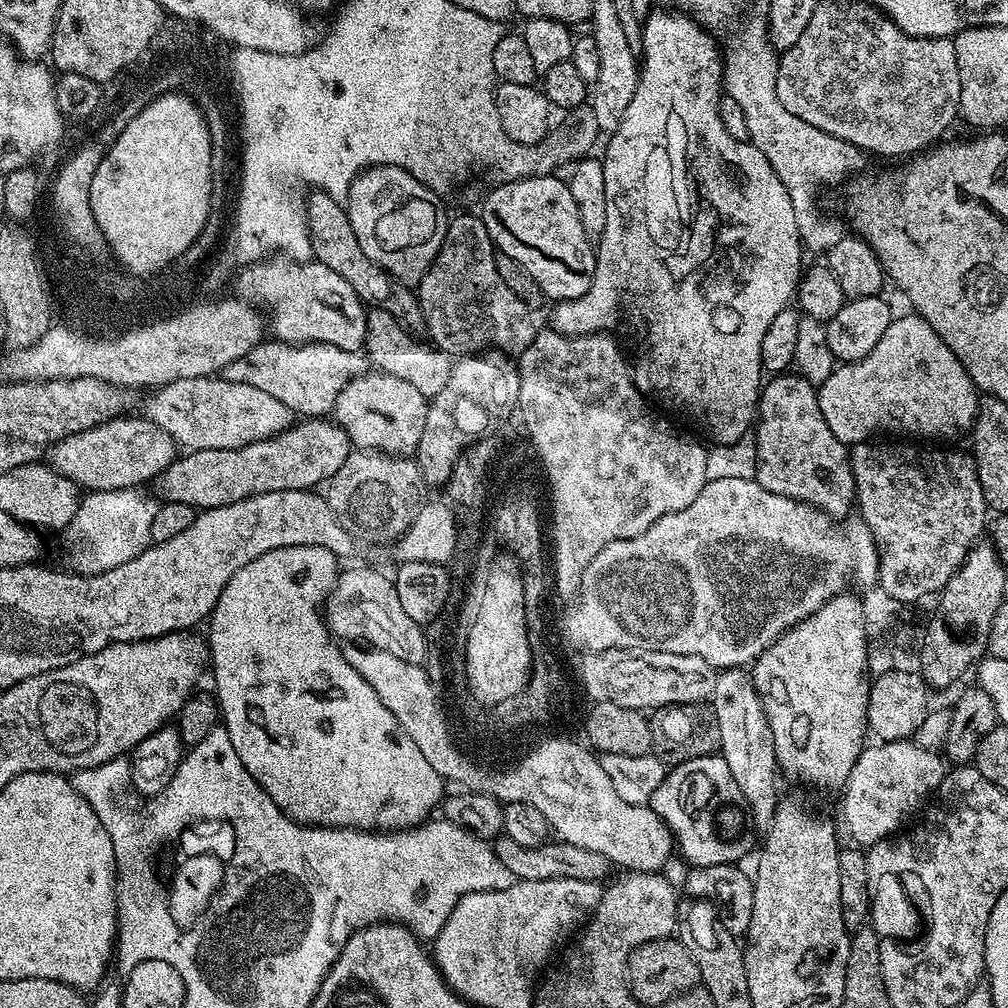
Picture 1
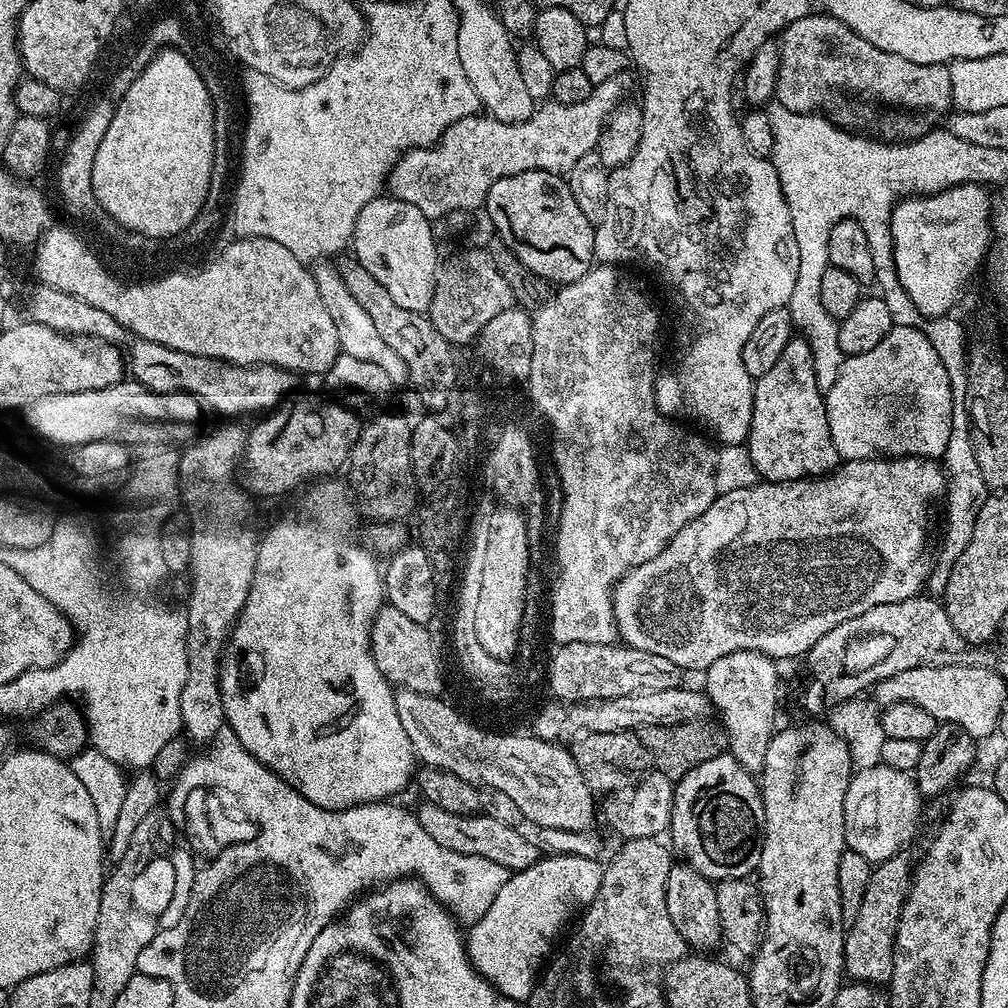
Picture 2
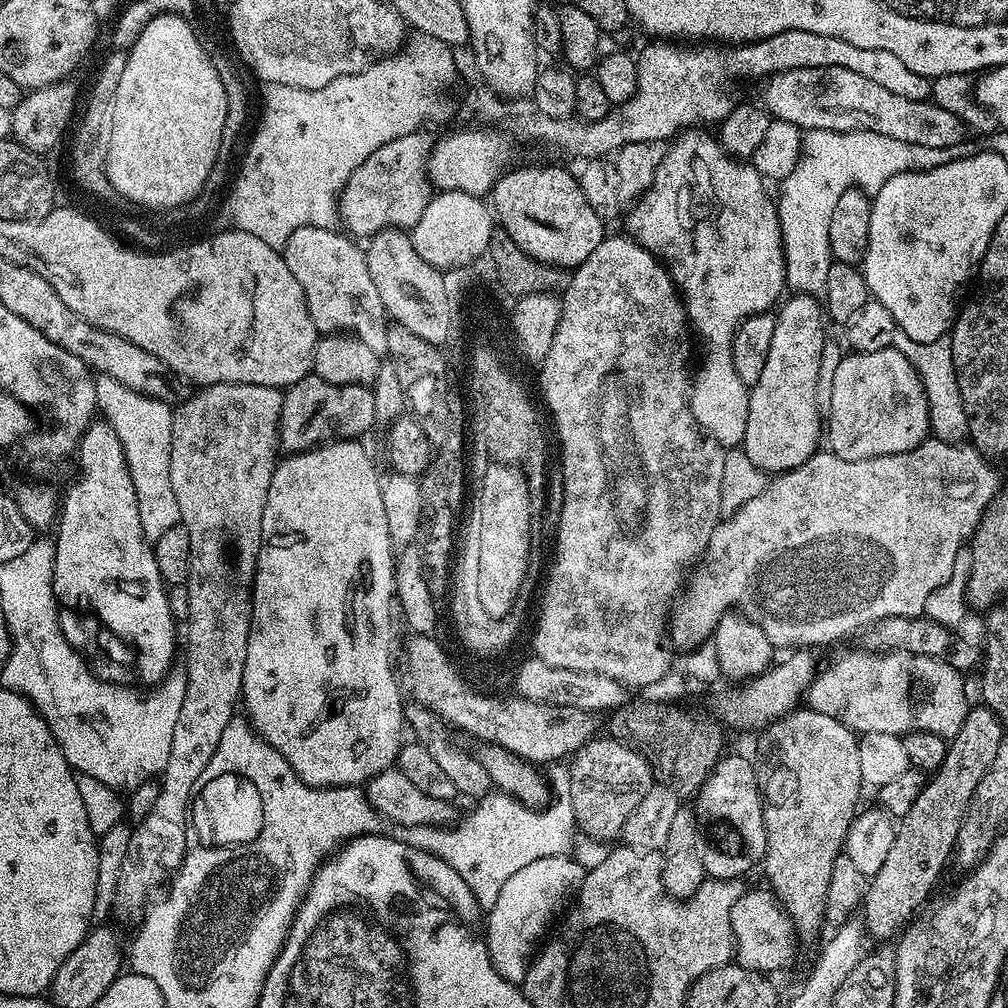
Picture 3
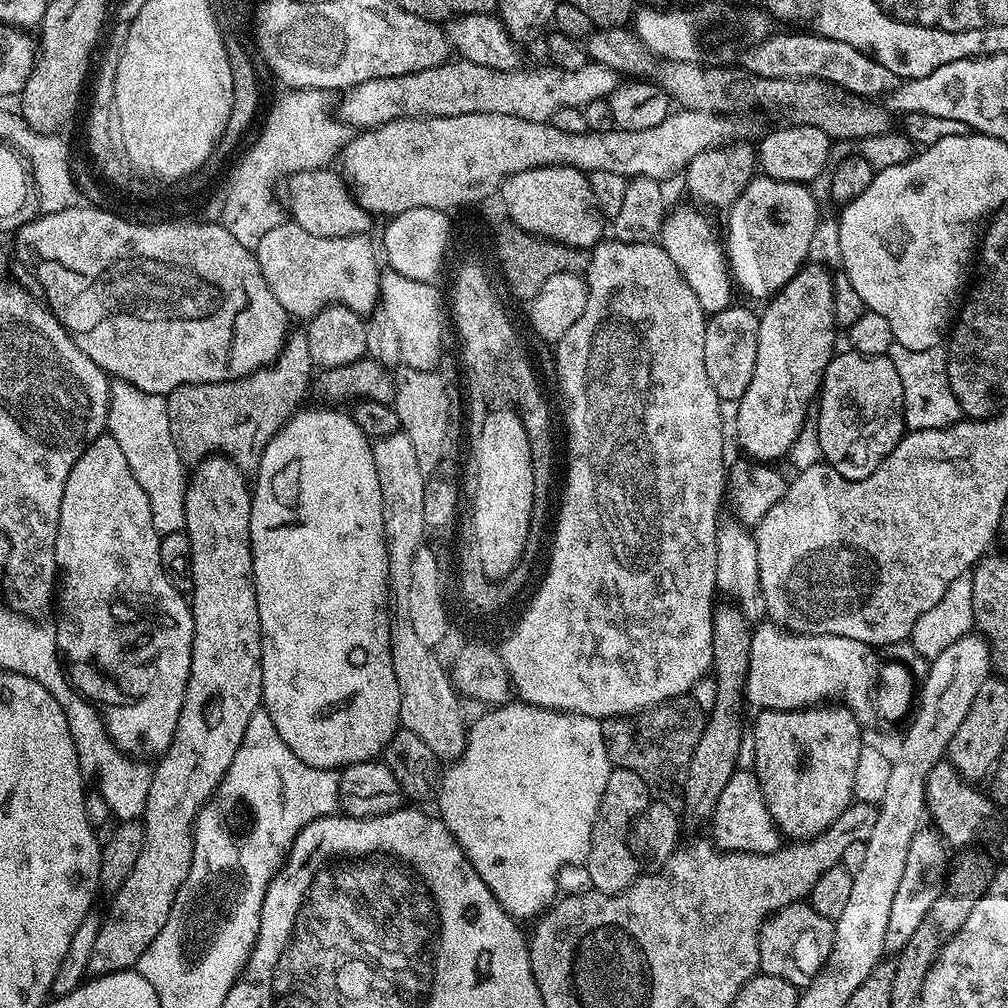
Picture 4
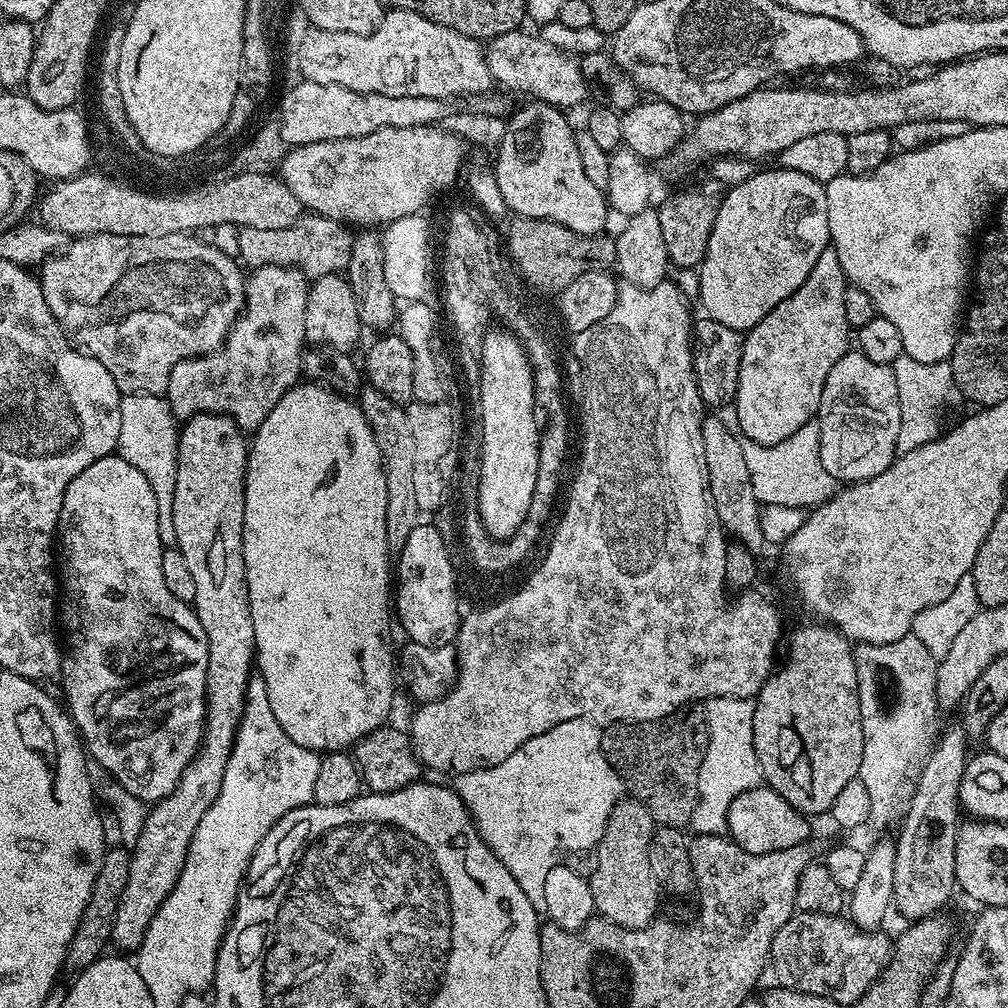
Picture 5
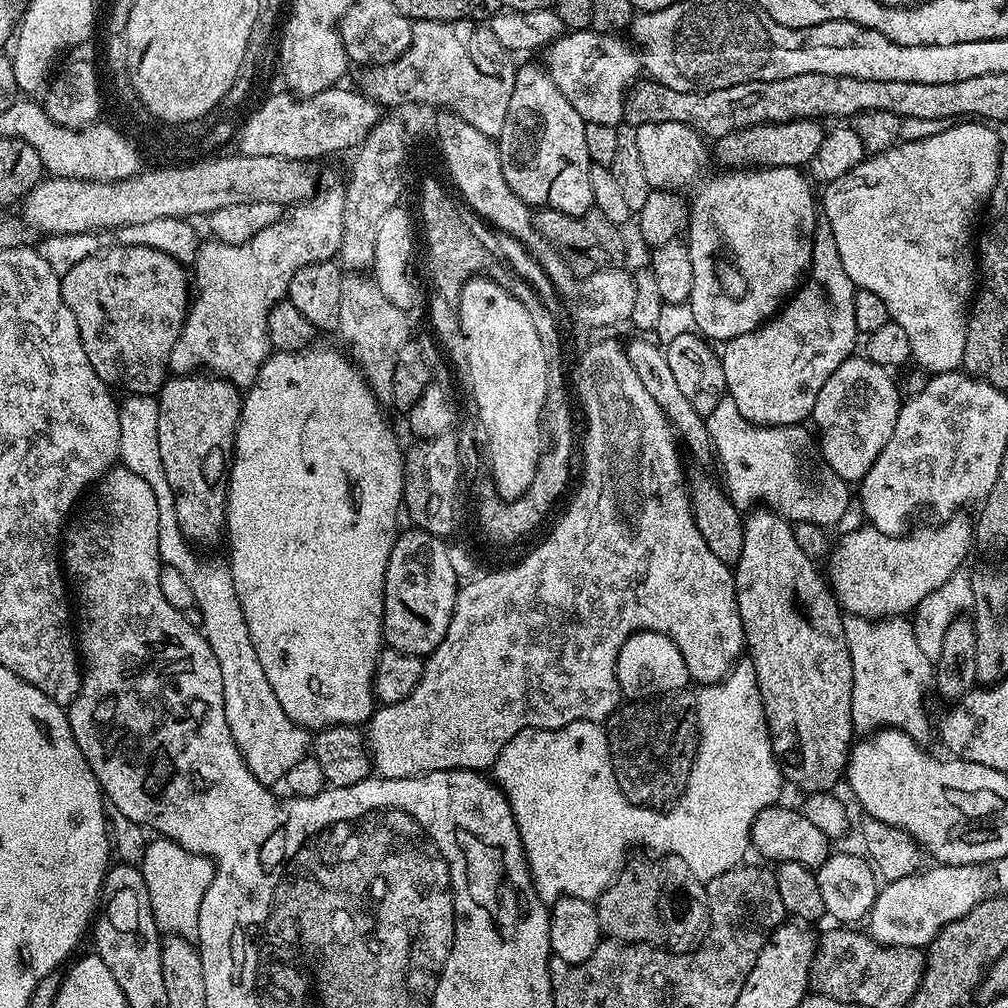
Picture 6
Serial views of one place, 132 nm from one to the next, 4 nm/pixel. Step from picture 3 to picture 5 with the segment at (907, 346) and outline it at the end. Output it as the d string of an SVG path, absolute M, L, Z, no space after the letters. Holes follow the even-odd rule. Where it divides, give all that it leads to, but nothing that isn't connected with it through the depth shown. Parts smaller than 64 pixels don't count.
M899 356L890 365L894 374L894 386L898 386L898 406L900 407L900 425L898 426L898 442L896 443L897 453L909 452L926 442L935 440L941 433L942 427L936 419L948 400L948 395L953 395L954 385L952 382L952 365L948 360L942 362L918 362L909 356Z

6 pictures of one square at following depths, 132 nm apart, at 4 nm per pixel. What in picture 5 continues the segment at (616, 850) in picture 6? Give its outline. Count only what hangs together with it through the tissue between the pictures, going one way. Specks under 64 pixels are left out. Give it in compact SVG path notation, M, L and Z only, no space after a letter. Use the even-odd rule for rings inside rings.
M713 696L703 705L702 711L708 717L708 753L700 767L700 803L694 810L690 828L702 836L719 836L728 827L730 802L734 802L738 794L762 784L758 754L754 754L754 703L733 696ZM574 718L570 722L562 722L542 734L530 738L522 746L518 746L514 750L514 754L510 754L502 762L490 764L482 768L475 768L469 772L461 772L455 777L454 787L456 793L460 795L464 805L468 807L472 821L476 824L476 829L480 831L480 836L486 842L486 846L490 846L490 850L494 850L498 862L502 862L502 866L506 866L506 870L510 870L510 874L514 874L514 882L518 882L518 886L522 886L522 894L526 894L526 898L530 898L530 902L538 910L543 909L546 902L546 874L550 874L550 870L561 863L563 856L560 855L563 852L591 853L606 830L606 822L610 818L617 800L621 799L622 785L620 783L620 776L614 770L614 766L610 766L610 762L604 756L604 751L600 745L600 733L601 729L594 721Z

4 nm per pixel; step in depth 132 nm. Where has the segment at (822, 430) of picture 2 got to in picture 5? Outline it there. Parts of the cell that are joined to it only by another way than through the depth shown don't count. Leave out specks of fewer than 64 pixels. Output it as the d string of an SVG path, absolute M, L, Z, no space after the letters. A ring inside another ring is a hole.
M829 246L822 250L818 262L814 262L814 270L810 270L806 282L802 282L802 286L798 286L798 290L790 294L790 298L778 302L778 306L774 306L774 310L770 310L770 314L766 314L762 322L748 329L744 336L740 377L734 401L743 439L762 447L774 446L790 437L790 434L794 434L800 426L813 420L819 413L826 378L830 370L834 370L834 362L838 362L838 358L842 358L850 348L850 329L846 322L848 287L850 285L842 270L842 262L838 262L838 254Z

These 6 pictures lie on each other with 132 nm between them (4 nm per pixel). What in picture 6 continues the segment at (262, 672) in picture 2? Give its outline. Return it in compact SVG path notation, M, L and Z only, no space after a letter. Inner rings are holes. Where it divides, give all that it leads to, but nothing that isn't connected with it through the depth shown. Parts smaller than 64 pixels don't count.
M309 346L309 347L306 347L306 348L304 348L304 349L303 349L303 350L301 350L301 351L300 351L300 352L277 352L277 351L273 351L273 352L272 352L272 353L271 353L271 355L269 355L269 357L268 357L268 361L266 361L266 362L265 362L265 363L264 363L264 364L263 364L263 366L261 366L261 367L260 367L260 373L259 373L259 374L258 374L258 378L257 378L257 379L256 379L256 380L255 380L255 382L254 382L254 383L253 383L253 384L252 384L252 386L251 386L251 388L249 388L249 389L247 389L247 391L245 391L245 392L244 392L244 393L243 393L243 396L242 396L242 403L241 403L241 405L240 405L240 424L239 424L239 426L237 426L237 428L236 428L236 451L235 451L235 452L233 452L233 453L232 453L232 466L231 466L231 468L229 468L229 470L228 470L228 507L227 507L227 509L226 509L226 544L227 544L227 540L228 540L228 560L227 560L227 559L226 559L226 564L227 564L227 567L228 567L228 568L229 568L229 569L230 569L230 571L231 571L231 574L232 574L232 581L233 581L233 582L234 582L234 590L235 590L235 591L236 591L236 593L237 593L237 594L238 594L238 602L239 602L239 603L240 603L240 605L241 605L241 606L242 606L242 614L243 614L243 615L244 615L244 617L245 617L245 618L246 618L246 626L247 626L247 627L248 627L248 629L249 629L249 630L250 630L250 638L251 638L251 639L252 639L252 641L253 641L253 642L254 642L254 654L258 654L258 662L262 662L262 670L263 670L263 671L264 671L264 673L265 673L265 674L266 674L266 678L267 678L267 679L268 679L268 681L269 681L269 682L270 682L270 690L274 690L274 698L278 698L278 702L279 702L279 703L280 703L280 705L281 705L281 706L282 706L282 710L286 710L286 714L287 714L287 715L288 715L288 717L289 717L289 718L290 718L290 719L291 719L291 720L293 720L293 721L294 721L294 722L295 722L295 724L298 724L298 725L300 725L300 727L301 727L301 728L307 728L307 729L309 729L309 730L319 730L319 729L322 729L322 728L333 728L333 727L334 727L334 726L335 726L335 724L346 724L346 725L349 725L349 726L360 726L360 725L363 725L363 724L364 724L364 723L365 723L365 722L367 722L367 721L369 721L369 720L371 720L371 719L372 719L372 714L373 714L373 711L374 711L374 709L375 709L375 708L376 708L376 707L377 707L377 704L378 704L378 699L377 699L377 697L376 697L376 695L375 695L375 693L374 693L374 692L373 692L373 680L374 680L374 678L375 678L375 666L376 666L376 660L377 660L377 658L379 658L379 654L380 654L380 651L381 651L381 649L382 649L382 641L383 641L383 638L384 638L384 579L385 579L385 578L386 578L386 562L387 562L387 561L388 561L388 559L389 559L389 558L390 558L390 550L391 550L391 549L392 549L392 547L393 547L393 546L394 546L394 542L395 542L395 541L396 541L396 537L397 537L397 535L398 535L398 527L397 527L397 528L396 528L396 523L398 523L398 522L399 522L399 520L400 520L400 516L401 516L401 520L402 520L402 505L403 505L403 503L404 503L404 453L405 453L405 449L404 449L404 448L403 448L403 447L401 447L401 448L400 448L400 440L399 440L399 438L398 438L398 437L396 437L396 432L395 432L395 430L394 430L394 429L392 429L392 428L391 428L391 426L390 426L390 425L388 425L388 420L387 420L387 418L386 418L386 417L384 417L384 412L385 412L385 409L384 409L384 408L383 408L383 407L382 407L382 405L380 405L380 404L379 404L379 403L378 403L378 402L377 402L377 401L376 401L376 396L375 396L375 395L374 395L374 393L373 393L373 392L372 392L372 391L371 391L371 390L370 390L370 386L369 386L369 385L368 385L368 383L367 383L367 382L365 382L365 380L364 380L364 376L363 376L363 374L361 374L361 373L360 373L360 369L359 369L359 368L357 368L357 367L356 367L356 365L355 365L355 363L353 363L353 361L352 361L352 360L351 360L351 359L349 359L349 357L348 357L348 356L347 356L347 355L345 355L345 353L344 353L344 352L343 352L343 351L341 351L341 352L342 352L342 353L340 353L340 352L339 352L339 350L338 350L338 349L336 349L336 348L316 348L316 347L317 347L317 346Z

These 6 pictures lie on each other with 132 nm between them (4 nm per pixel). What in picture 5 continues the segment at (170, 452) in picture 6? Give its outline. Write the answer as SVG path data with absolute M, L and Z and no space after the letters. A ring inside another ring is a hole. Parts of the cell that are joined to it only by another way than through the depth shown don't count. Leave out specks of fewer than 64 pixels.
M213 412L187 417L178 435L180 441L176 447L172 525L174 544L180 547L184 568L192 579L191 599L194 601L194 611L202 622L202 630L208 643L208 673L204 683L204 736L200 740L200 749L182 774L175 790L147 809L142 832L138 835L135 847L131 849L130 878L126 878L126 890L122 890L122 898L118 902L111 939L113 945L132 948L131 950L139 949L154 914L158 914L170 890L174 890L184 869L194 830L198 822L202 822L202 814L206 814L206 810L210 810L210 806L218 798L222 778L226 774L226 762L230 762L236 731L244 713L244 695L249 680L254 676L256 655L254 622L252 615L248 613L248 579L244 577L244 479L248 469L249 441L230 417Z

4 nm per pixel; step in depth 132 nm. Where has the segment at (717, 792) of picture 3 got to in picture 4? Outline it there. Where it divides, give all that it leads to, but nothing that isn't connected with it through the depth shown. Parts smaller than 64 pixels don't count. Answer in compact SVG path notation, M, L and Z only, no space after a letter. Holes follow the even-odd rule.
M738 770L730 778L730 782L726 782L726 790L722 790L722 798L718 798L716 808L711 814L711 824L710 839L721 852L770 854L782 847L780 830L772 821L760 783L752 770Z

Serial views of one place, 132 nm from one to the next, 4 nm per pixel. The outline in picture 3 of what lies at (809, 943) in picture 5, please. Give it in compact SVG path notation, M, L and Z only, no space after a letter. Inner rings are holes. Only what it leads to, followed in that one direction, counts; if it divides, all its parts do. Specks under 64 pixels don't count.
M756 888L753 892L752 889L744 891L742 898L738 898L730 910L730 926L736 939L734 960L743 968L773 974L772 972L780 972L791 966L792 959L796 956L798 933L780 901L771 891L761 888Z

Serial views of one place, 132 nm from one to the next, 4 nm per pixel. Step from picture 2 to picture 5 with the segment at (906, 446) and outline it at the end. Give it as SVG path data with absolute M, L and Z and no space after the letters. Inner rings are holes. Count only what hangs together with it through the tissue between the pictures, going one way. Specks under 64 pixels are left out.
M859 350L845 352L842 358L838 358L838 362L834 362L834 370L830 370L830 374L826 378L826 386L822 390L818 421L821 428L820 466L828 471L836 482L859 482L882 474L892 465L893 460L898 455L896 443L898 442L898 426L900 425L900 407L898 406L898 386L894 386L894 374L891 367L887 364L870 362L870 358L866 358Z

